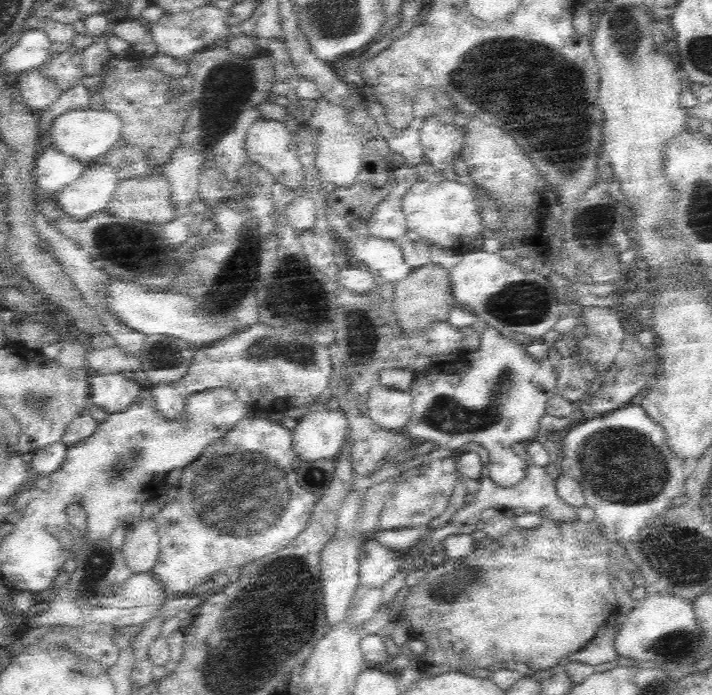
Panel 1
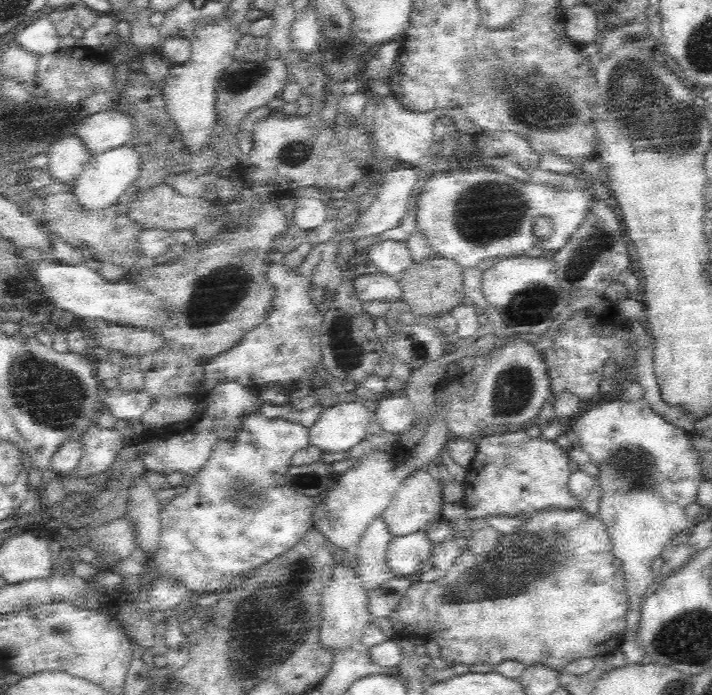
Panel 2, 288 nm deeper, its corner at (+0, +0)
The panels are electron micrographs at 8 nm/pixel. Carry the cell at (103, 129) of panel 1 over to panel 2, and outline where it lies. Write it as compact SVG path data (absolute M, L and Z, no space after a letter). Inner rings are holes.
M116 108L116 110L92 114L82 122L78 122L76 136L82 140L84 148L90 154L100 156L104 152L126 146L132 138L132 130L134 124L130 116L126 116Z

